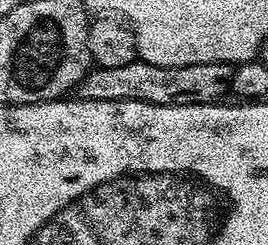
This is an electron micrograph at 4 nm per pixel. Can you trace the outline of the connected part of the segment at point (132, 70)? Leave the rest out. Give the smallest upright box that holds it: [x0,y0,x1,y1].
[78,61,232,105]

